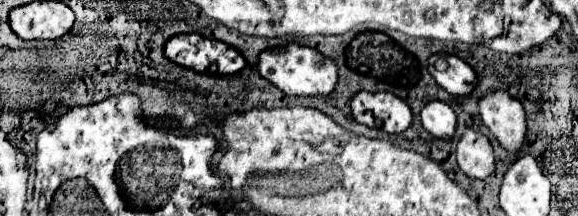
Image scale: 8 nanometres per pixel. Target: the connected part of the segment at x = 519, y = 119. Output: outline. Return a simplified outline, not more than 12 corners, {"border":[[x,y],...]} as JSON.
{"border":[[503,91],[479,101],[485,127],[501,147],[525,143],[523,105]]}

